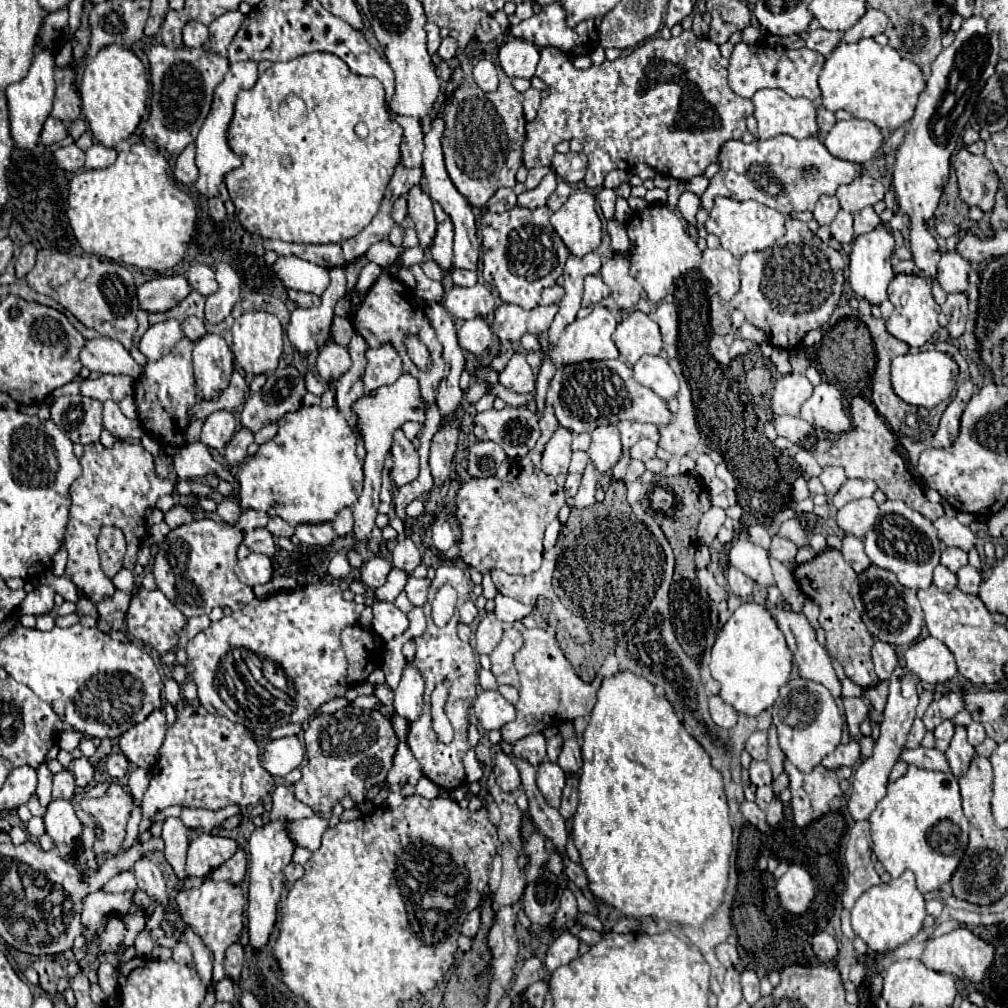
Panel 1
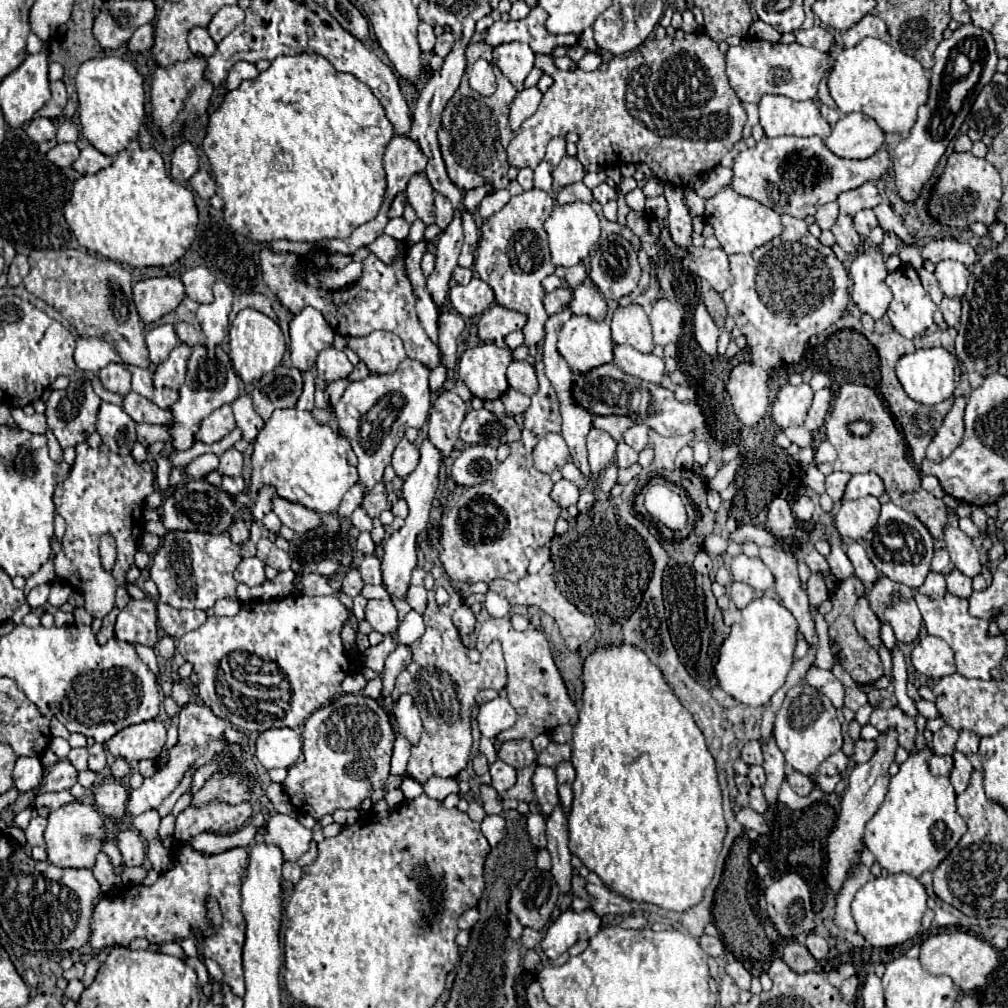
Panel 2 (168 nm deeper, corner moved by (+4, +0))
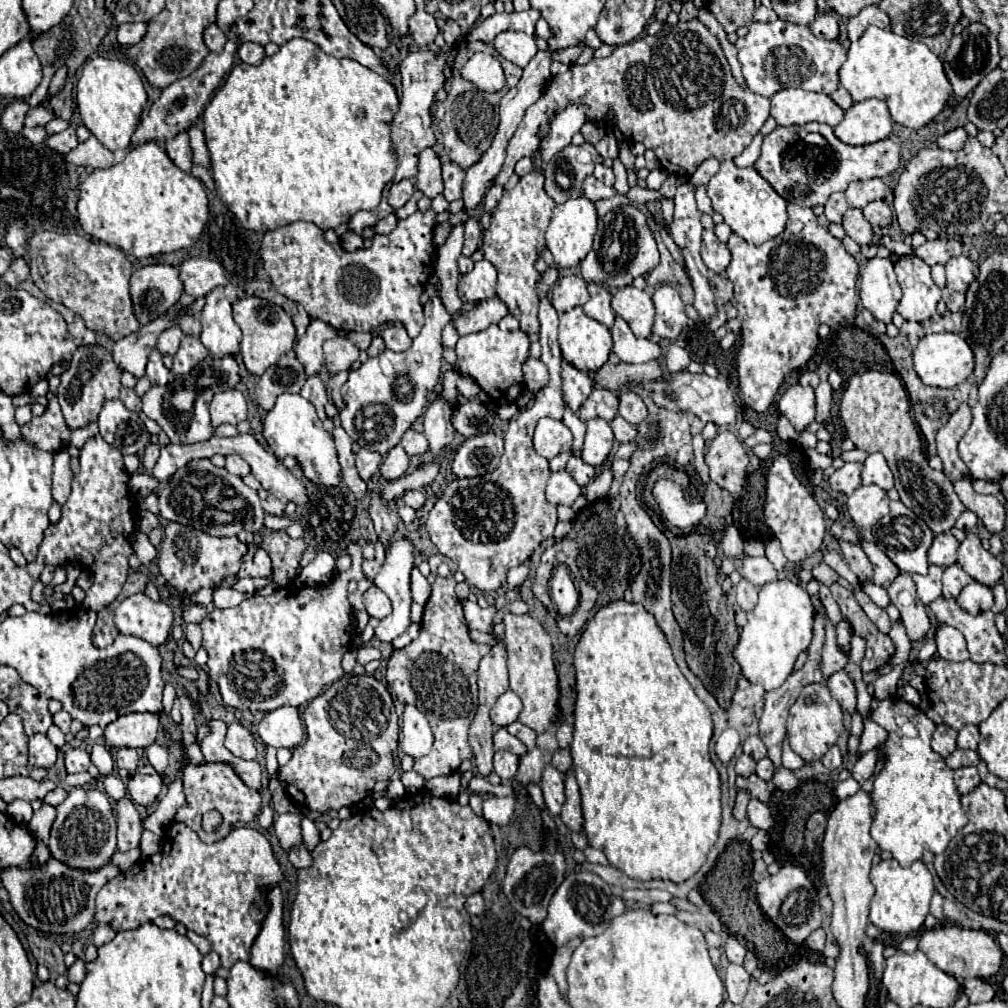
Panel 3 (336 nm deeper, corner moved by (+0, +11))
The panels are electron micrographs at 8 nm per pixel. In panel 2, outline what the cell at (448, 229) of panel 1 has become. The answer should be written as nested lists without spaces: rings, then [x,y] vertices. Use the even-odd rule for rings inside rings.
[[[436,194],[436,200],[434,200],[434,216],[436,216],[436,226],[442,232],[448,228],[448,224],[454,218],[452,204],[448,204],[448,200],[444,200],[444,196],[440,196],[440,194]]]

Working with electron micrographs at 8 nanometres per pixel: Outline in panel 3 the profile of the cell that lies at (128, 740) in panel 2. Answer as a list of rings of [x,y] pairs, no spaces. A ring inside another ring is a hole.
[[[130,713],[118,717],[104,729],[104,739],[110,747],[148,747],[158,735],[160,719],[154,713]]]

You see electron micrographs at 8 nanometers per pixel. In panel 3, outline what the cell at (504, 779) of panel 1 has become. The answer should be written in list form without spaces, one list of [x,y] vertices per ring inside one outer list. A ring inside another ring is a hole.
[[[496,751],[494,753],[494,771],[502,779],[514,779],[518,771],[518,755],[508,753],[508,751]]]

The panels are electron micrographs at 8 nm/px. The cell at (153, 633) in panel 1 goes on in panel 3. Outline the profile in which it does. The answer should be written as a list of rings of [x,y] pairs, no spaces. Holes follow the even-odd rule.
[[[144,593],[126,597],[114,611],[114,623],[122,635],[140,637],[162,645],[172,631],[172,609],[164,601],[152,601]]]

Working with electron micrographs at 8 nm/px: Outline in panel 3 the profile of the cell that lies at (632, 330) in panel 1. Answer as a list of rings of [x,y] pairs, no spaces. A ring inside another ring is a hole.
[[[632,285],[618,289],[612,297],[612,309],[630,325],[636,337],[648,337],[652,333],[652,323],[656,321],[656,307],[654,299],[646,291]]]

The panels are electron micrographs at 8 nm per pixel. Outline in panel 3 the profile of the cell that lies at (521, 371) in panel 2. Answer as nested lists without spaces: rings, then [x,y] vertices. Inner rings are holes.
[[[528,359],[524,363],[524,381],[530,391],[540,391],[548,385],[548,369],[540,359]]]

